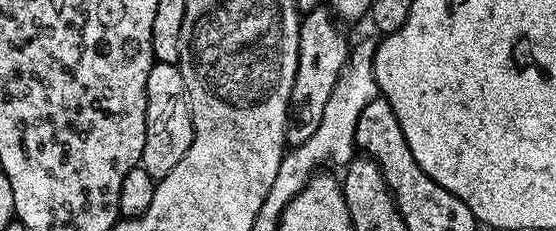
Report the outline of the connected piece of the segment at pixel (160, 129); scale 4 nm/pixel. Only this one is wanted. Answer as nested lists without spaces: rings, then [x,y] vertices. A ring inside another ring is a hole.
[[[156,61],[149,71],[147,84],[147,114],[145,115],[145,147],[143,148],[142,167],[156,183],[185,156],[185,151],[193,143],[193,119],[189,99],[185,91],[185,79],[181,79],[178,65]]]

